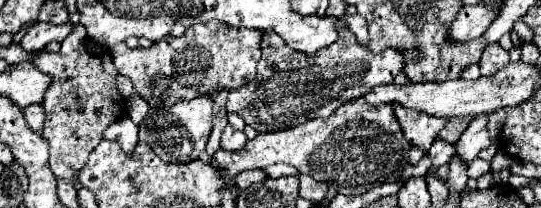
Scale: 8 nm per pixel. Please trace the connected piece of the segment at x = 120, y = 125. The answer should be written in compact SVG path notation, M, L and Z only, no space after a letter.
M116 122L112 126L108 126L102 132L104 140L116 140L122 144L122 150L132 154L132 148L138 142L138 126L134 122Z

